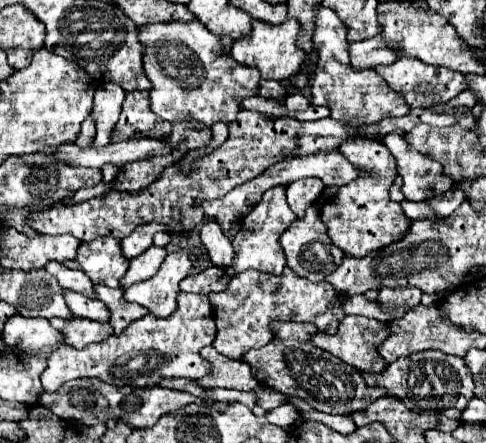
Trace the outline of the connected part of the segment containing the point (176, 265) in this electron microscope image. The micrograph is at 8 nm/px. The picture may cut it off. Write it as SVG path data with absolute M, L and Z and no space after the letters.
M187 250L171 252L153 278L137 282L125 290L125 300L137 302L161 318L169 316L177 308L179 282L187 278L191 264Z

